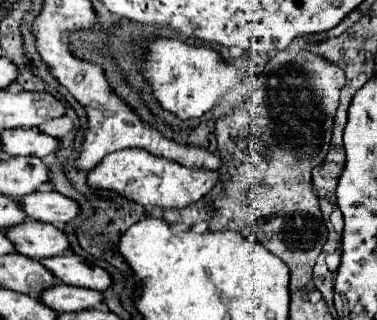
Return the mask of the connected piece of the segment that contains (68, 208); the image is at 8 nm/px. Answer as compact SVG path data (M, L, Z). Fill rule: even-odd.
M35 191L19 199L19 203L31 219L51 223L55 227L65 227L81 215L79 203L57 191Z

